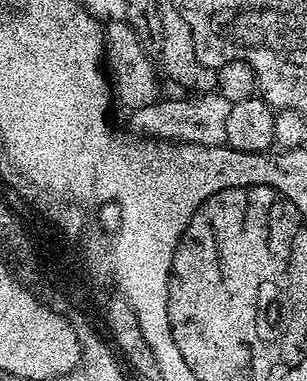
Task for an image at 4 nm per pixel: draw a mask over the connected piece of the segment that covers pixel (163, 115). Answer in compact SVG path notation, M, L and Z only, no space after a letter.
M217 91L205 94L187 95L185 99L160 100L149 106L134 110L131 116L131 127L137 132L134 134L142 135L151 139L168 141L171 143L195 144L203 146L217 146L226 144L226 120L229 119L231 101L225 99Z

